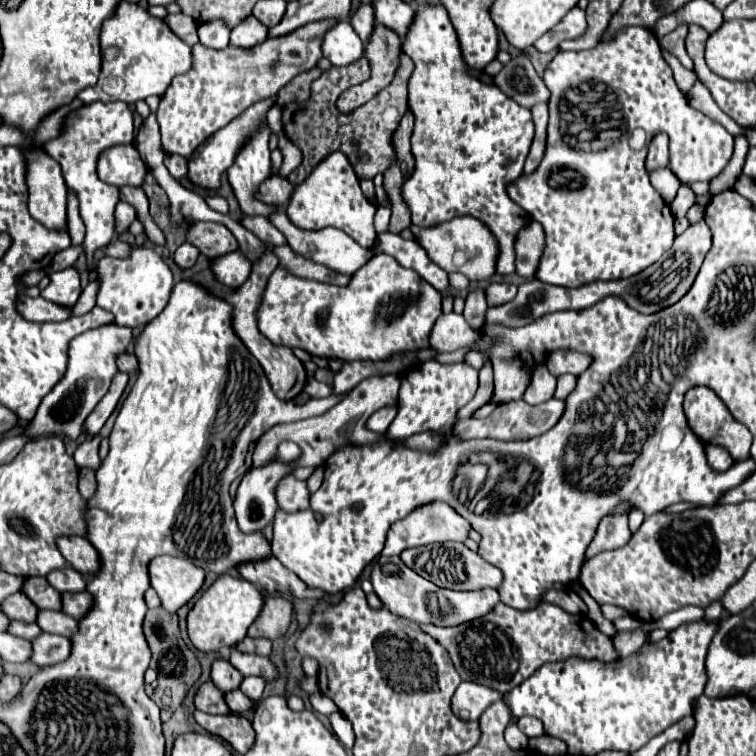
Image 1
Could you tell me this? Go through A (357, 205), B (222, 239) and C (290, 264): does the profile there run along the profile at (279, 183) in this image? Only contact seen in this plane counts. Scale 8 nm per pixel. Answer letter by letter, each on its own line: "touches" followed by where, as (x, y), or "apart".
A: touches (289, 197)
B: apart
C: apart

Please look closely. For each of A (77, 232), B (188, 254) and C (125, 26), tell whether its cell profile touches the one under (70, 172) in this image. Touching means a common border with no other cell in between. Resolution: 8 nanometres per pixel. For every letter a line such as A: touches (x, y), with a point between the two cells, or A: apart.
A: touches (80, 214)
B: apart
C: touches (107, 101)

